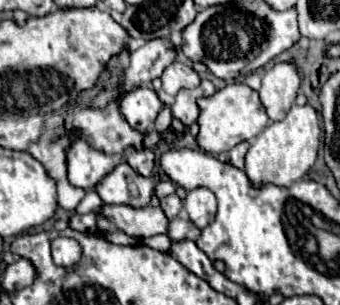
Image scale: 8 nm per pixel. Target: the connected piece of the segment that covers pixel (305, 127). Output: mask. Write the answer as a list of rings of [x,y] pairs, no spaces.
[[[292,105],[288,115],[282,121],[270,123],[252,143],[246,153],[246,175],[254,187],[264,185],[278,185],[278,187],[290,187],[298,179],[302,179],[312,165],[316,163],[322,123],[318,119],[318,113],[312,105]]]

